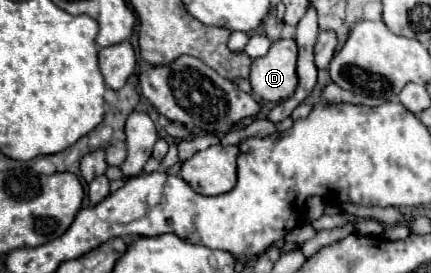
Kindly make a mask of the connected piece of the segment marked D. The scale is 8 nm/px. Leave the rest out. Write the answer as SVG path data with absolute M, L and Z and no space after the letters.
M292 38L272 42L268 54L252 62L252 90L268 102L288 100L298 88L296 58L298 50Z

